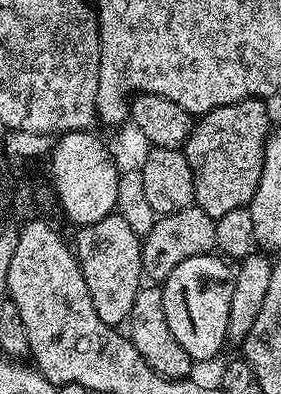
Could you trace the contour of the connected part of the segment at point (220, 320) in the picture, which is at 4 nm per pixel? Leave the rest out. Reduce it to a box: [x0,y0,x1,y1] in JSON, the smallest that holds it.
[161,254,234,362]

